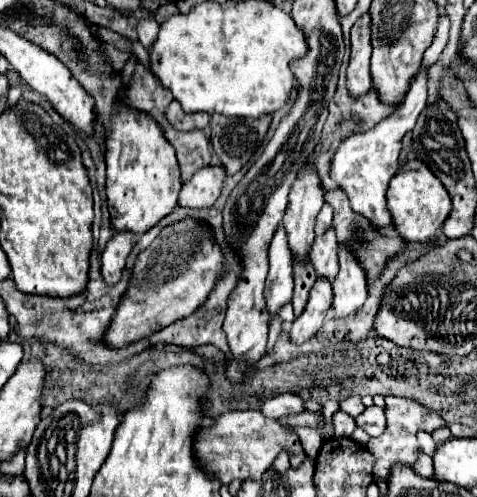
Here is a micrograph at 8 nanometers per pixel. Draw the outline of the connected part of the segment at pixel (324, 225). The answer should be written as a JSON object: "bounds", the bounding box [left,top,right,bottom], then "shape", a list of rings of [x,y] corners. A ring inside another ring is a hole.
{"bounds":[316,204,332,236],"shape":[[[324,204],[316,220],[316,236],[322,236],[330,226],[332,226],[332,208],[330,204]]]}

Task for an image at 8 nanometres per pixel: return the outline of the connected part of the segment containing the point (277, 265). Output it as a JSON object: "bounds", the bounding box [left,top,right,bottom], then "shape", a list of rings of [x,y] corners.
{"bounds":[266,226,292,316],"shape":[[[278,226],[270,248],[268,248],[268,258],[270,258],[270,272],[266,278],[266,306],[270,316],[276,316],[284,304],[292,300],[292,256],[290,248],[286,242],[286,232],[282,226]]]}

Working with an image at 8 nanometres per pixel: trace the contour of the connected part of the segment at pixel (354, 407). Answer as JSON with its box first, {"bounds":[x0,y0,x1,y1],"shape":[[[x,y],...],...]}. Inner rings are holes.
{"bounds":[340,396,364,418],"shape":[[[348,396],[346,400],[340,400],[340,408],[342,408],[344,412],[348,412],[350,416],[356,418],[356,416],[362,412],[364,404],[362,404],[362,398],[360,398],[360,396]]]}

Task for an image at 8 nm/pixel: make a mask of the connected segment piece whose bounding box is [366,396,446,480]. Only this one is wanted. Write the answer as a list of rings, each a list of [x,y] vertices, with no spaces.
[[[386,396],[386,430],[382,436],[378,438],[370,438],[370,442],[366,444],[368,452],[376,458],[376,464],[374,464],[374,478],[384,478],[390,474],[390,466],[398,460],[404,460],[406,464],[414,464],[416,460],[416,432],[418,430],[426,430],[426,432],[432,432],[434,428],[438,426],[444,426],[446,422],[430,408],[410,400],[410,398],[404,398],[404,396]]]

